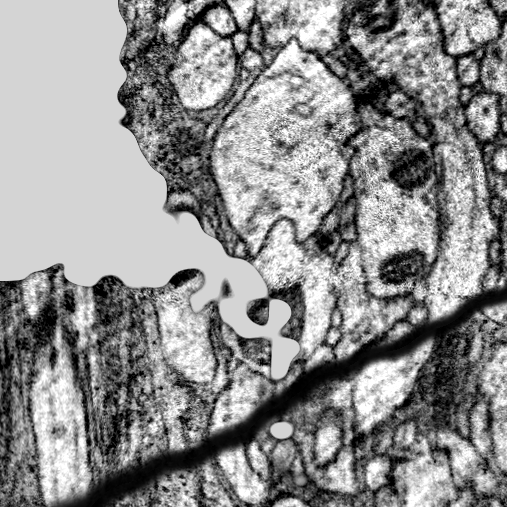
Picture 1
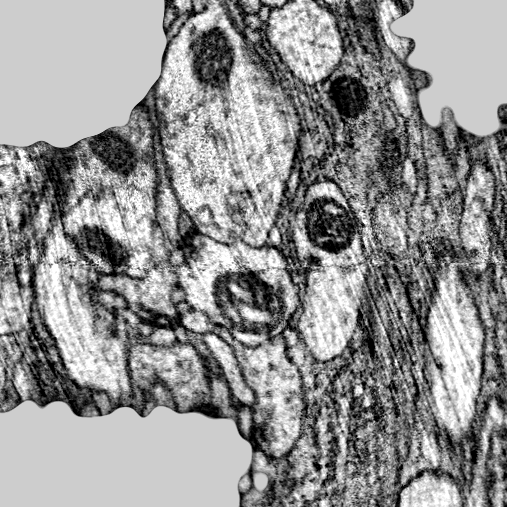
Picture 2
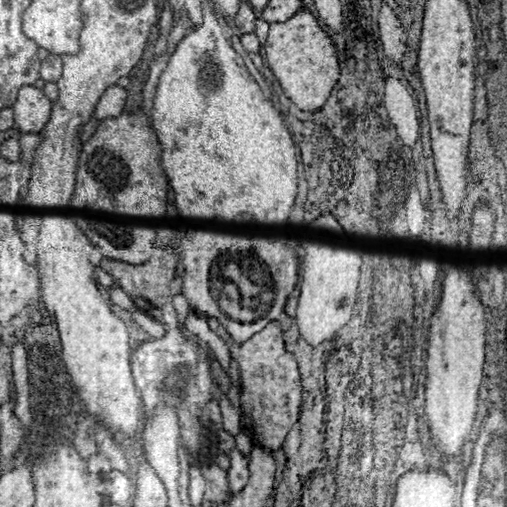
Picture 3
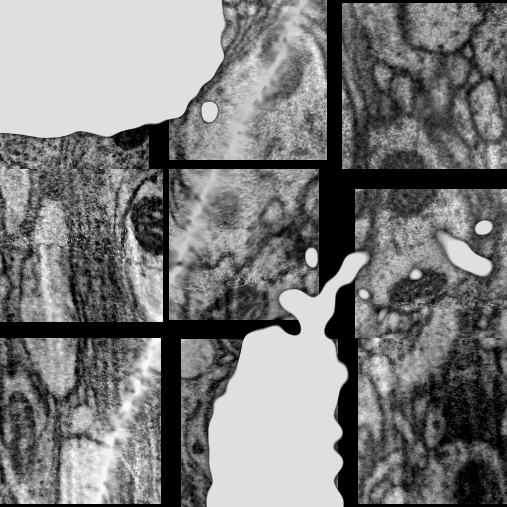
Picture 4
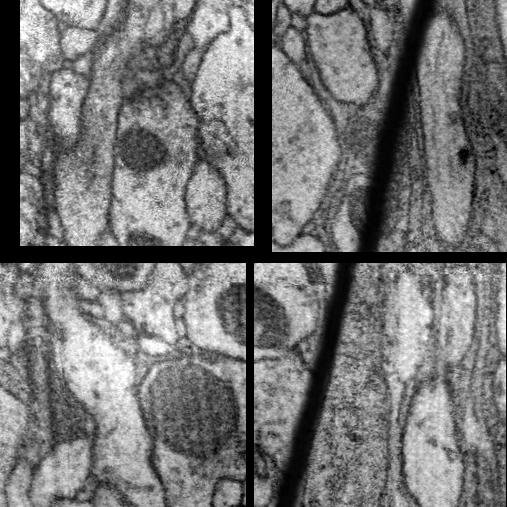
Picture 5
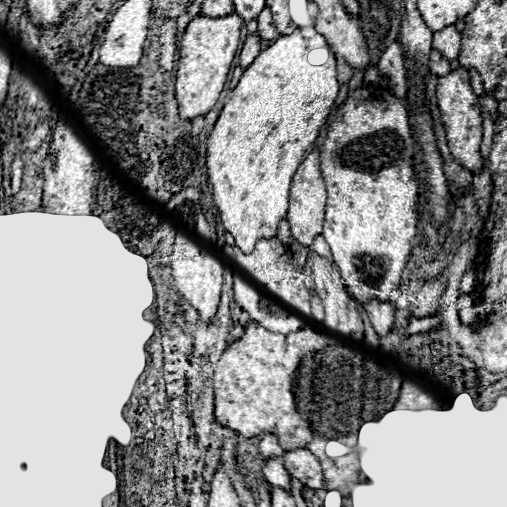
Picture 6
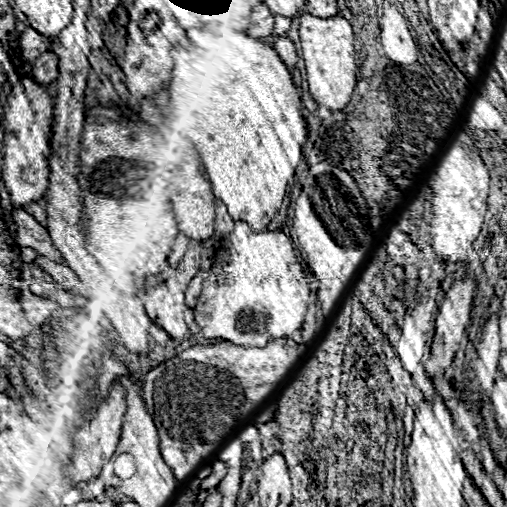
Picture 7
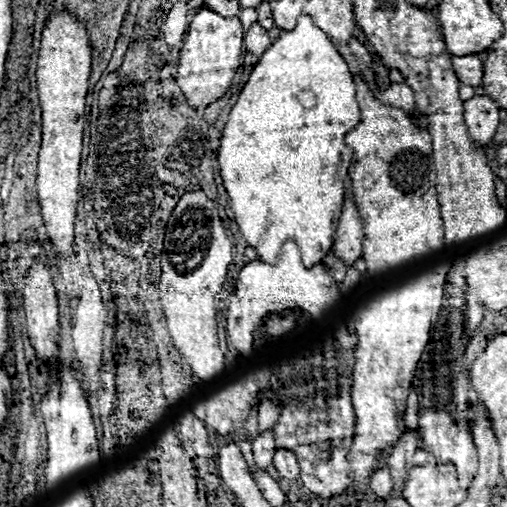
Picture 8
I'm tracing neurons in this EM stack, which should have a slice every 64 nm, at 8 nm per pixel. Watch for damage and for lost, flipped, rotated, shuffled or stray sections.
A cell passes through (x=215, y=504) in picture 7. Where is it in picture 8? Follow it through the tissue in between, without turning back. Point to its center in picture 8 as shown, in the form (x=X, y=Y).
(x=267, y=486)

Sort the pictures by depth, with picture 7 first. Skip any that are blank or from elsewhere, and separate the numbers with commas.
7, 6, 5, 8, 1, 3, 2, 4

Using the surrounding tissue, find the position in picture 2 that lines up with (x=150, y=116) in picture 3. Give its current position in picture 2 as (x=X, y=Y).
(x=152, y=101)

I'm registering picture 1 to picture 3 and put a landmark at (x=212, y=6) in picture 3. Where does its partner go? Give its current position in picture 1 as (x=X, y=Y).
(x=288, y=26)

